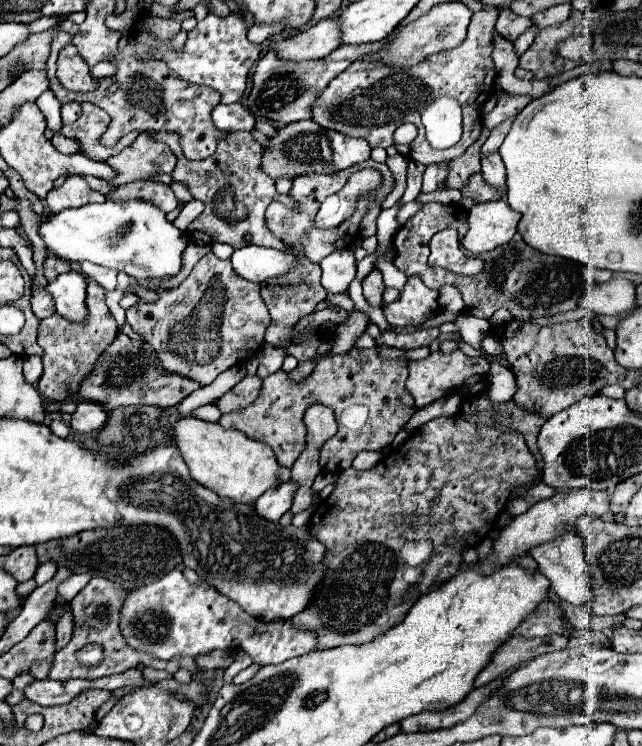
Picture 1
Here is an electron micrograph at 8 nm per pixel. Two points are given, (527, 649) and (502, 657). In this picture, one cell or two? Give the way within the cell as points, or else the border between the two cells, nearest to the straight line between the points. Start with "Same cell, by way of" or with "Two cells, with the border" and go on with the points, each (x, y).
Same cell, by way of (515, 655)

